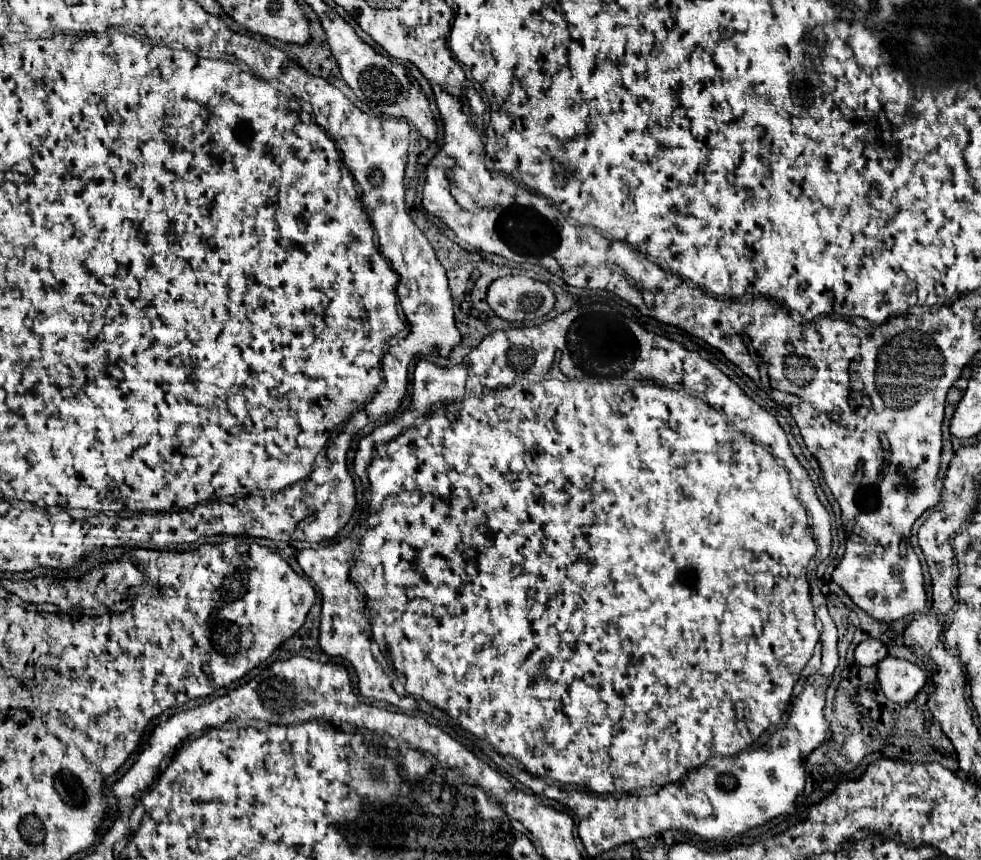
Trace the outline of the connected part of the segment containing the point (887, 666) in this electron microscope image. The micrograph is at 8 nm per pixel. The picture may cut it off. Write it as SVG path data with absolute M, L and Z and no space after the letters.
M893 656L883 658L877 664L877 670L879 670L881 690L891 702L897 702L901 706L915 700L915 696L923 690L927 682L925 672L917 664Z

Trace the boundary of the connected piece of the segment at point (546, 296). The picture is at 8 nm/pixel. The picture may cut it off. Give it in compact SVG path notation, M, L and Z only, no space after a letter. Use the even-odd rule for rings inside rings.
M505 276L489 286L487 302L503 320L531 322L553 310L555 294L545 282L527 276Z

